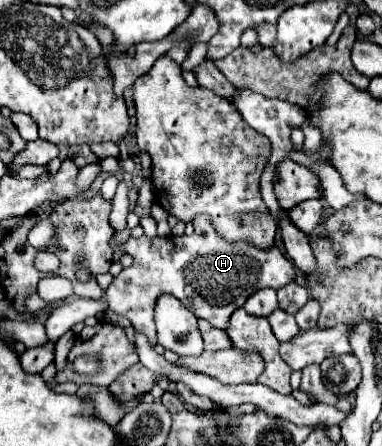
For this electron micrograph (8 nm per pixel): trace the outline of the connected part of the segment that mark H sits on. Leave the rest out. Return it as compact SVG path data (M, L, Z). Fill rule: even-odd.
M204 215L194 219L192 235L152 239L146 235L138 239L128 237L122 247L112 239L110 247L112 251L122 249L134 259L134 263L132 267L122 269L122 273L114 277L106 289L108 307L118 315L128 317L132 327L142 331L152 345L156 345L156 325L152 323L154 305L160 295L176 297L198 319L206 319L214 327L226 329L230 315L240 309L252 293L264 287L280 289L296 277L296 269L292 273L292 263L276 245L272 245L272 249L256 249L256 245L248 245L248 241L224 241L220 233L216 233L212 221Z

